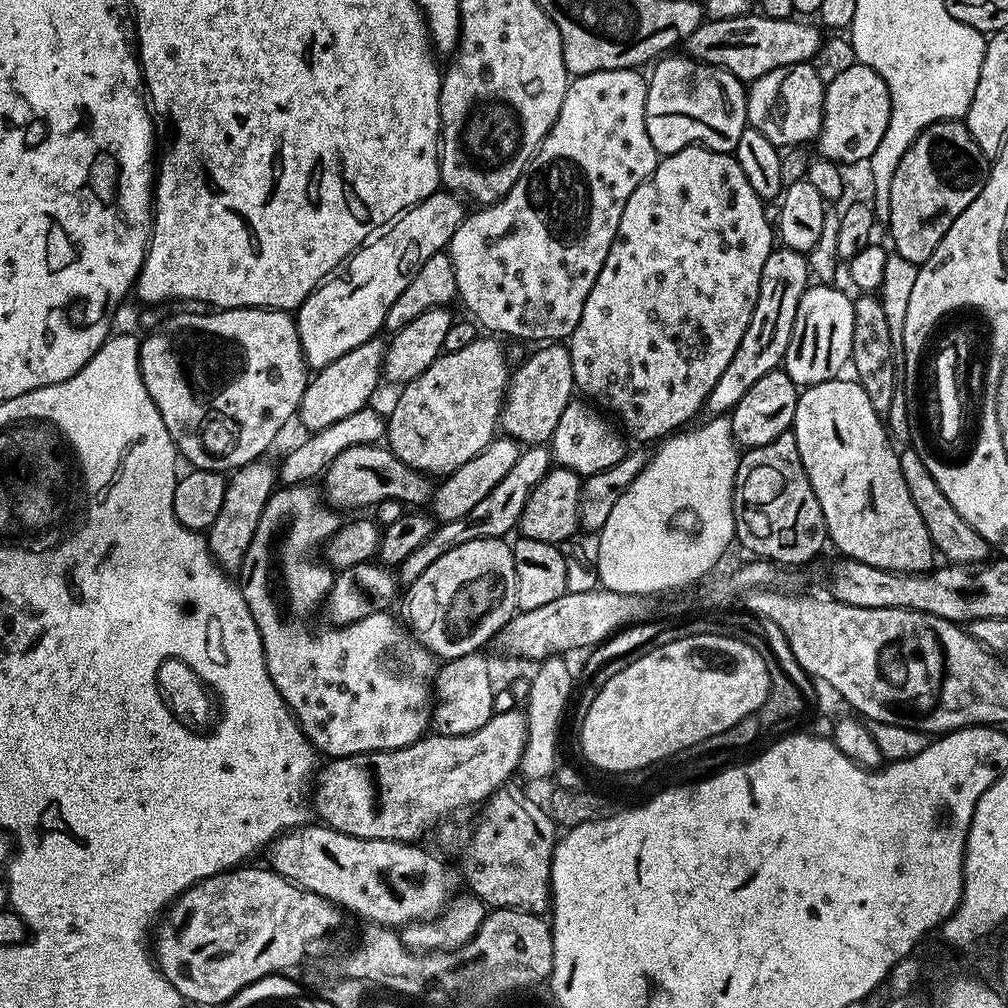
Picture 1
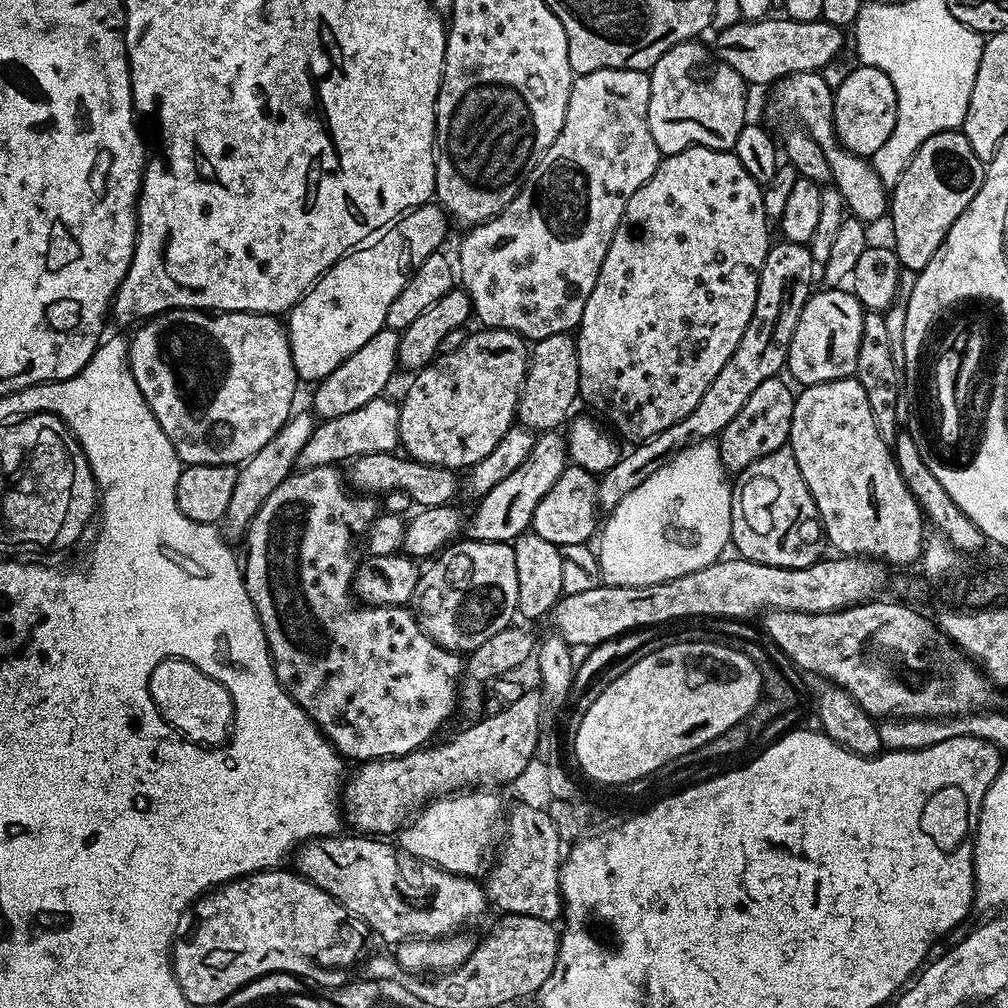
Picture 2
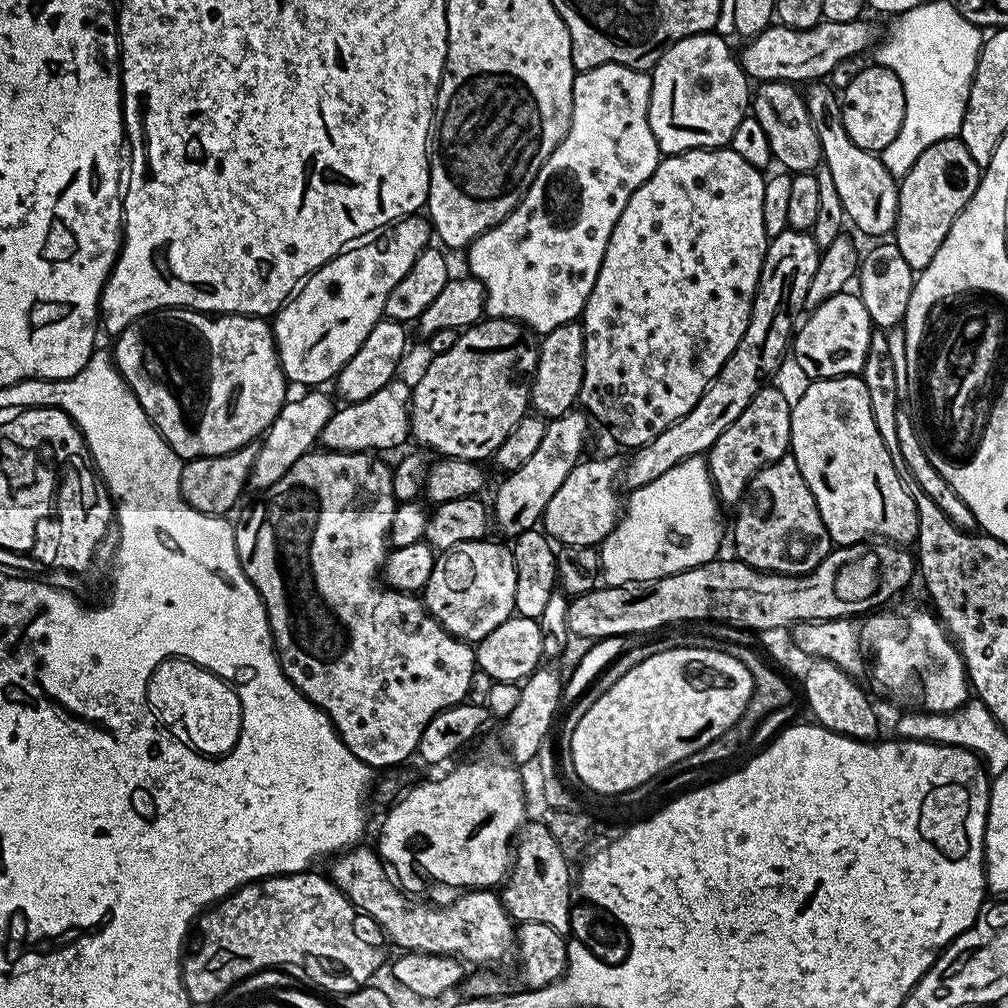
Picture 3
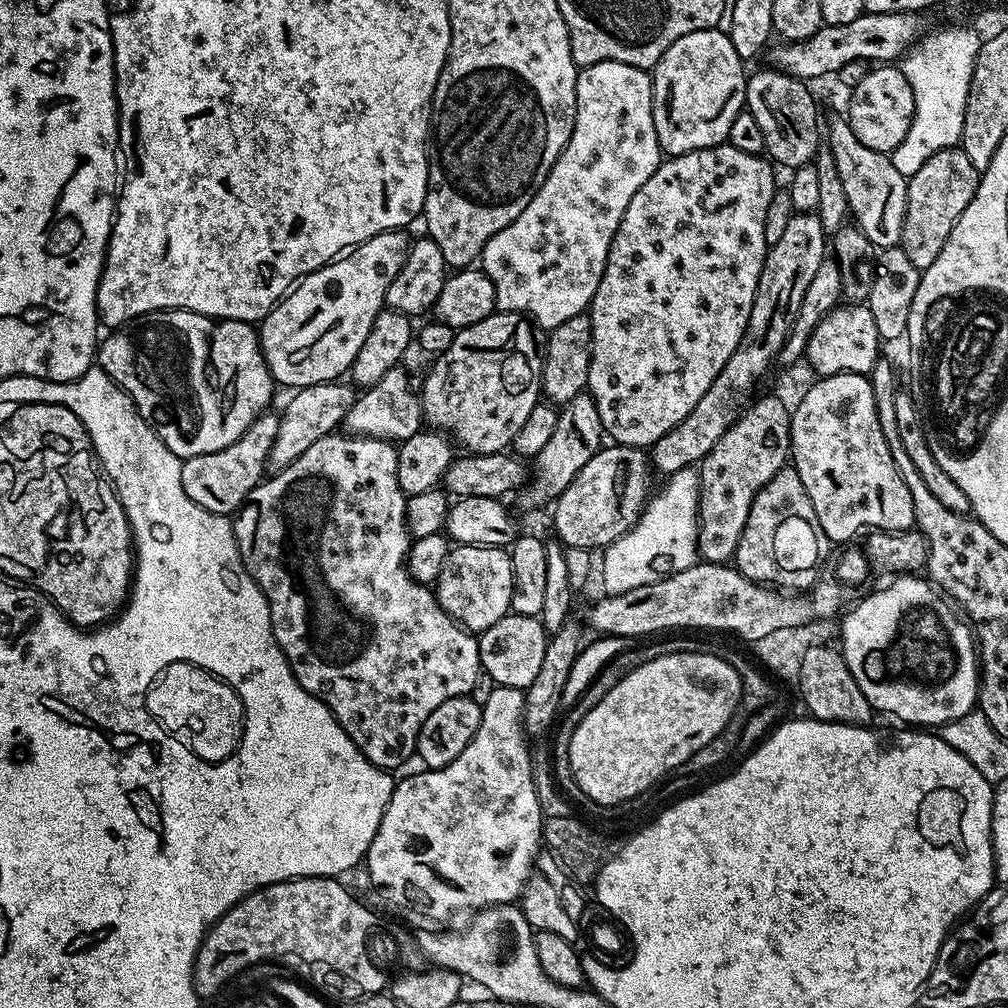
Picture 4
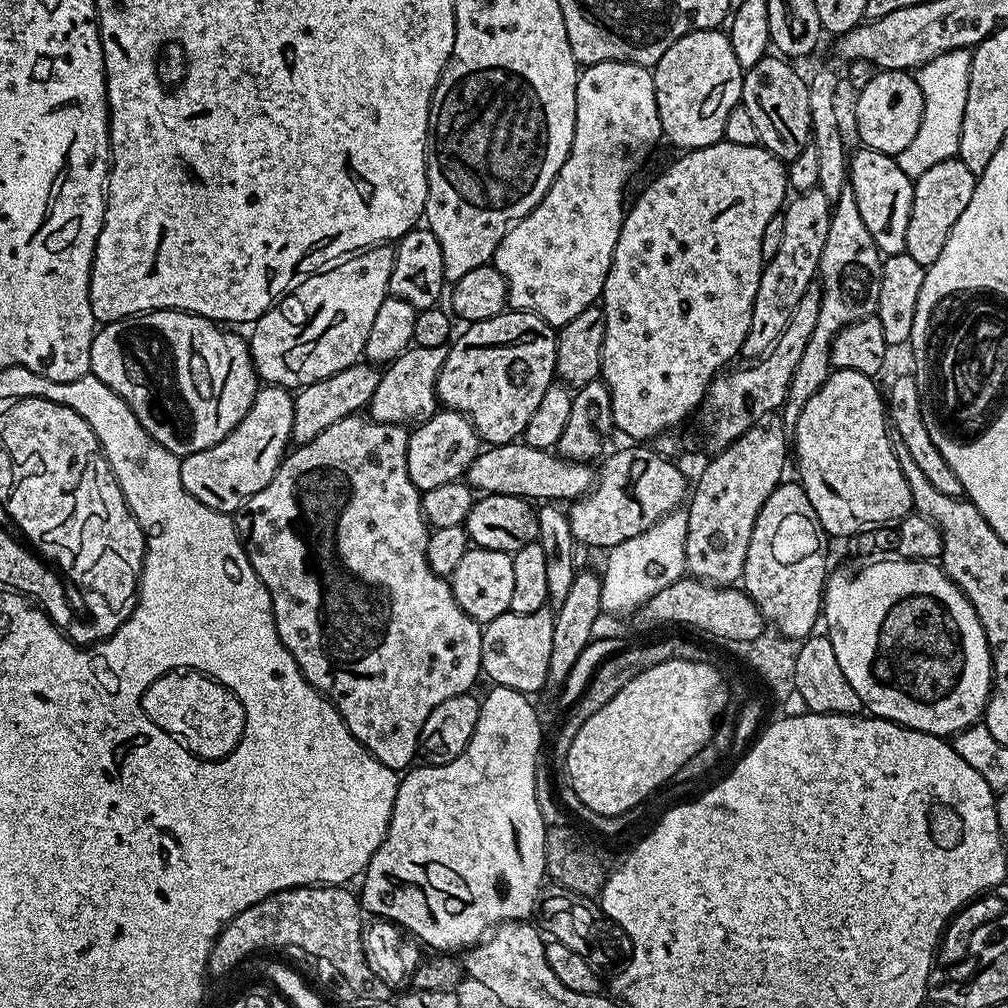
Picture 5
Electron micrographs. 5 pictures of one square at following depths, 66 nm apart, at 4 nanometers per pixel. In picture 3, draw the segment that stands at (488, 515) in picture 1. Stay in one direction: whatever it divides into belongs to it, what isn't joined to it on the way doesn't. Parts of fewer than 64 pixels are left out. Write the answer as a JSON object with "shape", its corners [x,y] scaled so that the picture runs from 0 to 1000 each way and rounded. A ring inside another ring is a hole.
{"shape":[[[568,407],[549,413],[542,420],[542,431],[538,435],[534,447],[514,466],[503,469],[499,473],[496,485],[492,488],[492,497],[487,497],[486,512],[490,524],[503,534],[517,532],[519,528],[527,528],[537,519],[542,498],[550,494],[554,482],[569,462],[575,459],[580,451],[579,443],[583,440],[583,421],[585,414],[578,407]]]}

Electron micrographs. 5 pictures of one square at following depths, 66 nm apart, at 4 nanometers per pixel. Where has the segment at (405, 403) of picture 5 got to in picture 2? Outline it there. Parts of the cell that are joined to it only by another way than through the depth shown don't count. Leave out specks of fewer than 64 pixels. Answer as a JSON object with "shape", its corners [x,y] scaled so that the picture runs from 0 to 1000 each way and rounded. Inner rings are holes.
{"shape":[[[376,393],[355,407],[347,407],[347,411],[335,411],[335,415],[317,417],[311,424],[308,435],[304,435],[304,442],[300,442],[300,450],[296,450],[294,455],[294,464],[337,462],[352,456],[354,452],[376,448],[392,449],[397,438],[397,403],[392,396],[385,396]]]}

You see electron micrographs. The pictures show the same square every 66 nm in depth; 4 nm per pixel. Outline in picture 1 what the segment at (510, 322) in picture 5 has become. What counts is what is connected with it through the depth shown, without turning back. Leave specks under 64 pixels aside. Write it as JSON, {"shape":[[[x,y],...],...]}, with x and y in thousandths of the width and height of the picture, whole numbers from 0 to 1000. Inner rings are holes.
{"shape":[[[473,335],[470,339],[466,339],[466,343],[461,343],[459,347],[440,349],[428,363],[423,367],[419,367],[419,371],[415,371],[415,375],[411,375],[407,380],[400,382],[396,386],[397,394],[394,395],[393,402],[389,405],[389,410],[384,410],[383,413],[383,443],[396,456],[403,458],[403,462],[407,462],[416,468],[424,468],[430,474],[439,474],[444,469],[454,466],[454,462],[459,462],[462,458],[466,458],[466,454],[470,454],[473,450],[479,448],[480,443],[493,432],[496,420],[496,407],[500,404],[500,390],[504,388],[506,380],[506,365],[503,365],[504,357],[500,354],[500,345],[495,341],[497,338],[492,335],[484,336],[488,337]]]}

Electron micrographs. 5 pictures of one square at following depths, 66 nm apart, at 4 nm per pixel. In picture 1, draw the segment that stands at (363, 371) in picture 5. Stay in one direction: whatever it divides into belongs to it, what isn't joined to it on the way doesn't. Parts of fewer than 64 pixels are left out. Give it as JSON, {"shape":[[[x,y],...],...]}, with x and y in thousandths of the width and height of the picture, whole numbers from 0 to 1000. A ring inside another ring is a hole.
{"shape":[[[265,455],[250,457],[242,464],[233,465],[225,473],[224,494],[220,494],[220,506],[216,514],[204,526],[206,544],[214,559],[227,569],[234,569],[242,563],[242,555],[248,546],[252,526],[256,526],[256,514],[264,506],[264,498],[276,483],[276,464],[273,459],[265,460]]]}

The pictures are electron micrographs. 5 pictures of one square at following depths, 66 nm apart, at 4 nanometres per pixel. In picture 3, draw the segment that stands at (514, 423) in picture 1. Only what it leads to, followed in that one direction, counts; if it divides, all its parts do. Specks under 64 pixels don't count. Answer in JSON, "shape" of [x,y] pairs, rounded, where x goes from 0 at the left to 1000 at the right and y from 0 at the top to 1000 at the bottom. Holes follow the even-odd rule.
{"shape":[[[568,319],[562,323],[554,323],[554,327],[546,327],[539,330],[534,341],[532,351],[532,370],[528,372],[526,386],[526,405],[529,410],[541,415],[557,413],[568,408],[572,404],[575,388],[577,387],[577,371],[581,363],[581,335],[579,334],[578,320]]]}

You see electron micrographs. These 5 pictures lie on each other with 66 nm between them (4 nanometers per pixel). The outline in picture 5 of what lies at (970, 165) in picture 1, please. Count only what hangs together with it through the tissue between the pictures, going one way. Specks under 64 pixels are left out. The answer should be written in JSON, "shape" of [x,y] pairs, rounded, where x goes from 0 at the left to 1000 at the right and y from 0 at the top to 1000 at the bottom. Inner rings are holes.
{"shape":[[[951,157],[931,161],[931,165],[923,165],[919,173],[908,176],[905,184],[907,200],[903,204],[903,224],[899,224],[897,245],[907,260],[920,264],[929,259],[931,252],[935,252],[935,244],[938,244],[938,236],[942,236],[946,220],[950,220],[954,208],[958,208],[962,196],[966,196],[968,177]]]}

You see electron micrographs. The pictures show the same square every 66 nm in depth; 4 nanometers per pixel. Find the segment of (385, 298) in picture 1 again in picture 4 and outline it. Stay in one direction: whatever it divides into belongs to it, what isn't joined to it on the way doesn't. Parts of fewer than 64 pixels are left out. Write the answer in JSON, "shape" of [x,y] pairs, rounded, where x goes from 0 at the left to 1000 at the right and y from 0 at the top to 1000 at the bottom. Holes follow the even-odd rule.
{"shape":[[[401,228],[380,230],[352,246],[340,251],[327,262],[320,262],[315,268],[301,275],[287,289],[286,293],[273,302],[266,313],[256,321],[258,346],[262,358],[268,367],[271,378],[275,382],[283,381],[286,387],[312,383],[313,381],[328,381],[336,378],[337,373],[348,366],[355,355],[355,347],[359,347],[359,339],[363,339],[363,331],[373,318],[373,313],[382,305],[383,288],[387,288],[387,280],[399,268],[399,260],[403,260],[406,231]]]}

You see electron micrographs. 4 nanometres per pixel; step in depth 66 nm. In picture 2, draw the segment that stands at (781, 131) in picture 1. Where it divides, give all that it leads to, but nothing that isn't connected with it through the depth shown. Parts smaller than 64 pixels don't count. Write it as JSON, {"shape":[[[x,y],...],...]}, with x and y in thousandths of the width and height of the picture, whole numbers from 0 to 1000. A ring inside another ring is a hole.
{"shape":[[[814,70],[793,71],[778,75],[761,88],[762,111],[766,115],[787,115],[793,126],[812,141],[821,152],[821,164],[825,173],[824,182],[832,188],[840,209],[850,218],[864,220],[882,213],[883,190],[877,186],[875,177],[866,169],[858,156],[848,155],[839,149],[829,138],[827,125],[827,89],[819,83]]]}

